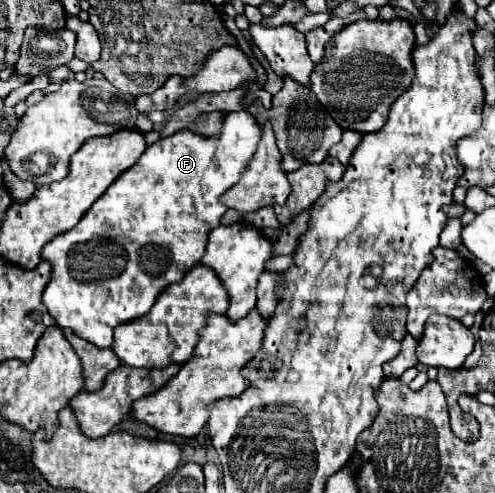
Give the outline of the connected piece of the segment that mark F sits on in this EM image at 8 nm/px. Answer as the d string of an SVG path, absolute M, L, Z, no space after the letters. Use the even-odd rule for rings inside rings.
M264 88L244 94L242 110L226 114L218 136L206 138L192 130L178 130L176 134L148 146L136 166L120 174L120 178L102 194L100 202L96 202L96 206L92 206L92 210L88 210L88 214L84 214L72 230L58 234L42 248L42 260L52 266L50 282L42 294L42 304L60 328L70 328L76 336L98 348L110 348L112 330L118 324L148 314L156 296L166 286L180 282L184 274L200 262L210 230L220 224L222 214L228 210L220 202L220 196L240 180L260 142L262 128L248 112L248 106L256 100L268 108L272 94Z

